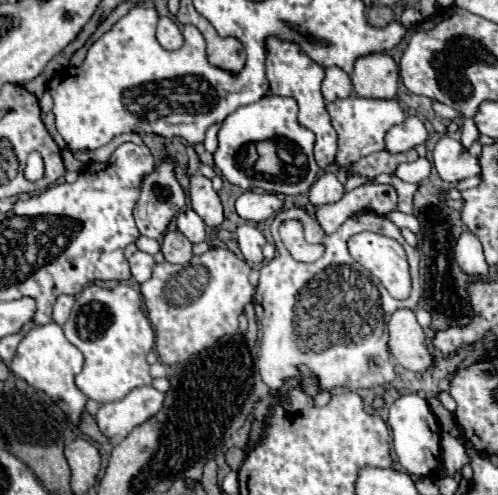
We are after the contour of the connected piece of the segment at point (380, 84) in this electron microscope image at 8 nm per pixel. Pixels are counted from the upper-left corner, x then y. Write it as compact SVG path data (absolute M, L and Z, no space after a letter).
M388 54L360 56L352 72L354 92L364 98L394 98L398 88L398 66Z

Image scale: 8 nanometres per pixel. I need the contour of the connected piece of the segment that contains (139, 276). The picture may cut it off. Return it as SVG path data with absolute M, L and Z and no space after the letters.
M136 250L128 262L130 262L130 270L132 270L132 276L134 276L138 282L146 282L146 280L152 276L154 258L152 258L150 254Z

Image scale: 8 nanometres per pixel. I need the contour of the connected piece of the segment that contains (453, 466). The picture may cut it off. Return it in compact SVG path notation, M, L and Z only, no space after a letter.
M444 432L440 440L440 460L448 476L454 476L458 470L462 470L466 462L470 462L470 458L466 456L464 444L452 438L448 432Z

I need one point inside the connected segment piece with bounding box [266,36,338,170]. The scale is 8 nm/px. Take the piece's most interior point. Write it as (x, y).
(291, 72)

